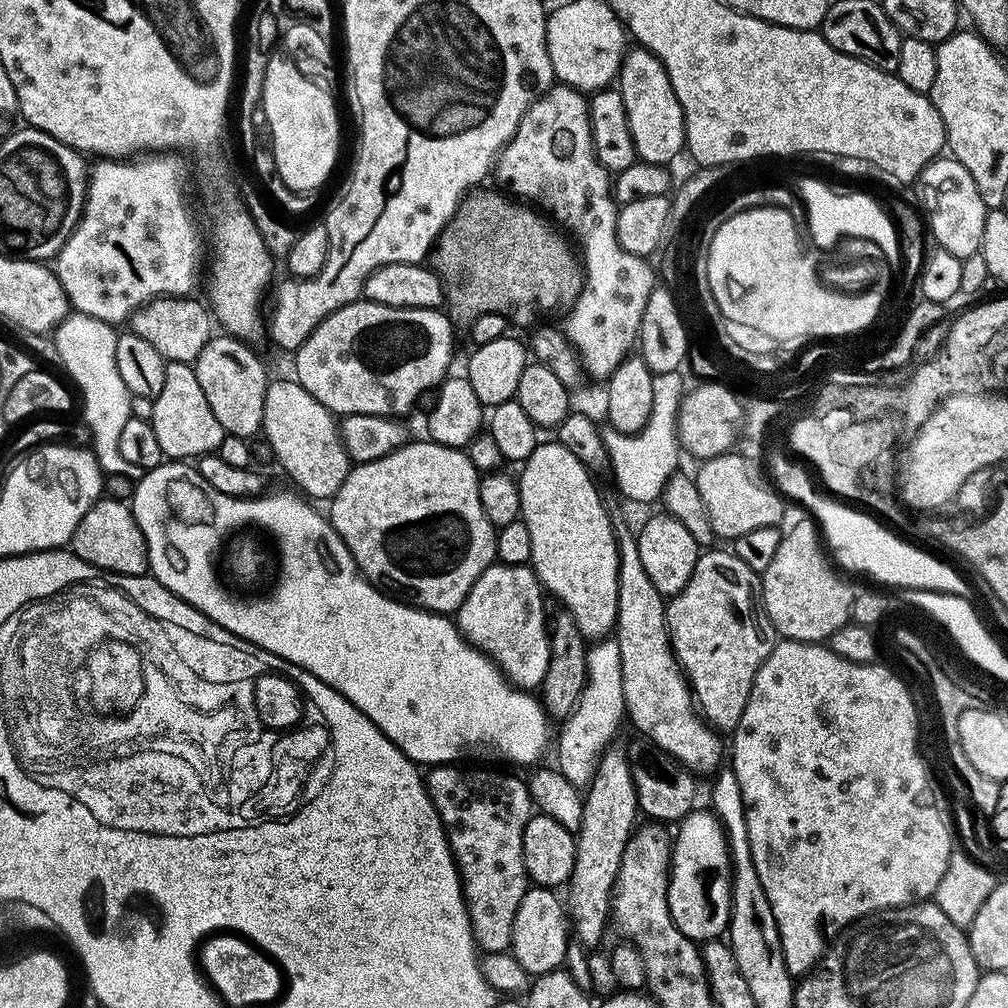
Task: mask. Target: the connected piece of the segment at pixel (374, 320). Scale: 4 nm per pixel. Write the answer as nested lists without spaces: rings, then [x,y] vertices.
[[[361,298],[334,310],[302,342],[294,354],[294,376],[337,417],[374,414],[400,418],[423,392],[431,393],[449,375],[452,328],[453,321],[435,308],[382,306]]]

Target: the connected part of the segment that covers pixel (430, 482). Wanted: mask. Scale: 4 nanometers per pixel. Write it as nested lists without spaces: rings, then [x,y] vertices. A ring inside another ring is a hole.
[[[427,438],[420,441],[404,444],[398,450],[386,454],[386,458],[378,458],[374,462],[357,464],[348,473],[348,477],[342,482],[335,496],[330,501],[330,519],[334,530],[346,542],[354,562],[360,567],[360,572],[371,584],[377,588],[399,598],[415,607],[423,608],[426,612],[439,612],[441,614],[455,614],[459,612],[466,594],[470,594],[470,586],[478,582],[480,575],[497,559],[496,537],[497,529],[492,527],[490,518],[486,518],[486,510],[482,510],[482,498],[480,497],[481,473],[471,464],[467,451],[459,448],[447,448],[441,444],[434,444]]]

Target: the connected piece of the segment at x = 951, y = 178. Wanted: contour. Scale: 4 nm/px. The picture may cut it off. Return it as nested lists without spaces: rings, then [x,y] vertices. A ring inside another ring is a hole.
[[[941,155],[931,160],[920,171],[918,187],[924,195],[922,208],[926,213],[926,224],[930,229],[931,239],[933,236],[939,247],[950,250],[950,254],[961,258],[979,252],[982,226],[986,224],[989,209],[982,202],[982,194],[978,194],[978,186],[974,186],[974,178],[970,178],[966,166],[952,159],[951,155]]]

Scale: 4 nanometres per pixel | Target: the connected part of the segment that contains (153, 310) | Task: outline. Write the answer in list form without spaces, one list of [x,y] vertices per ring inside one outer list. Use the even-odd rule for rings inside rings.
[[[160,296],[137,308],[130,317],[130,331],[138,334],[138,338],[146,338],[146,342],[150,342],[150,346],[154,346],[154,350],[158,350],[158,354],[162,354],[165,361],[183,364],[192,364],[198,358],[198,354],[202,354],[202,346],[206,346],[206,342],[213,338],[212,326],[214,327],[214,317],[209,305],[204,302],[199,304],[192,296]]]

